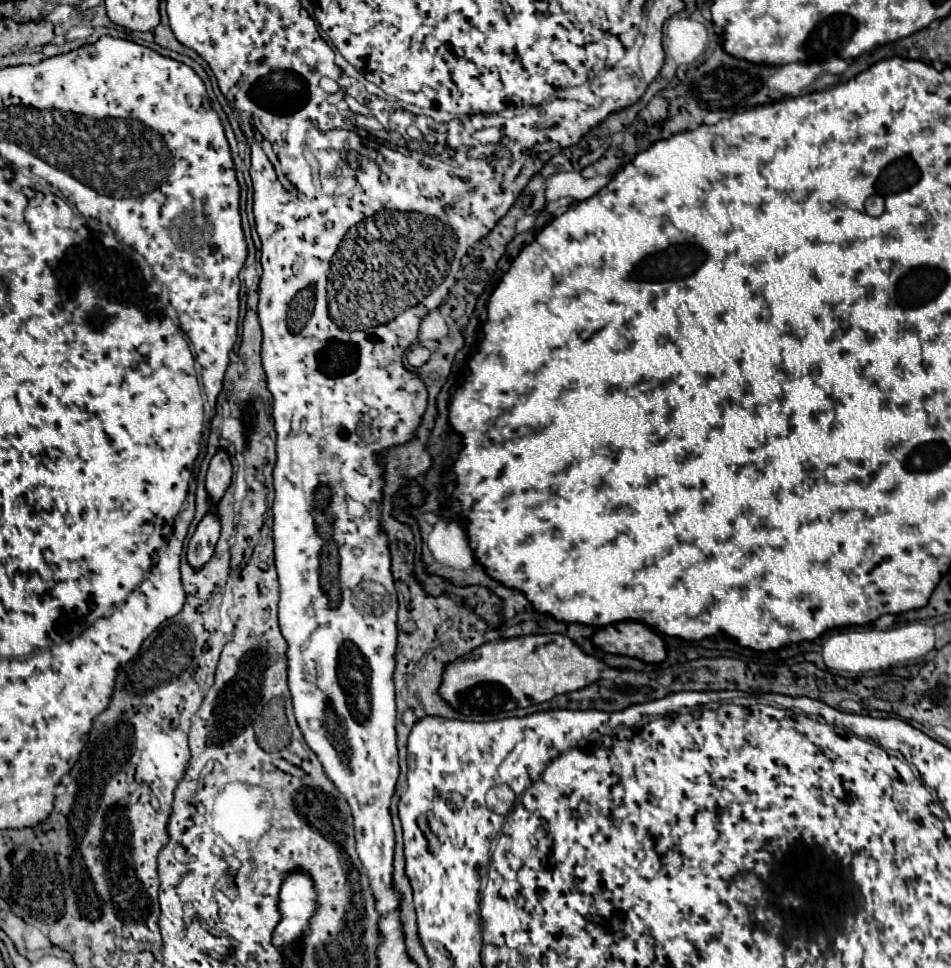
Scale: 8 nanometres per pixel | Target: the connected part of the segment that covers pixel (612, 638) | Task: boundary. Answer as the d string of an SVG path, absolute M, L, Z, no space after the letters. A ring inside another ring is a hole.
M620 621L608 627L600 627L596 629L592 641L606 653L630 655L644 659L646 663L662 663L666 659L662 637L638 621Z

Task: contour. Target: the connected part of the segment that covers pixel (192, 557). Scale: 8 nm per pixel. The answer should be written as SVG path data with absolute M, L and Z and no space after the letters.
M208 511L204 519L198 523L196 533L188 543L188 563L192 567L198 569L212 557L218 535L220 535L220 515L216 515L216 511Z

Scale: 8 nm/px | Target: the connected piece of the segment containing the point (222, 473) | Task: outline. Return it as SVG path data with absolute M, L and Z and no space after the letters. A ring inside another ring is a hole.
M218 449L210 461L210 469L206 475L206 491L208 491L210 499L216 503L224 495L224 491L228 489L230 483L232 483L230 453L226 449Z

